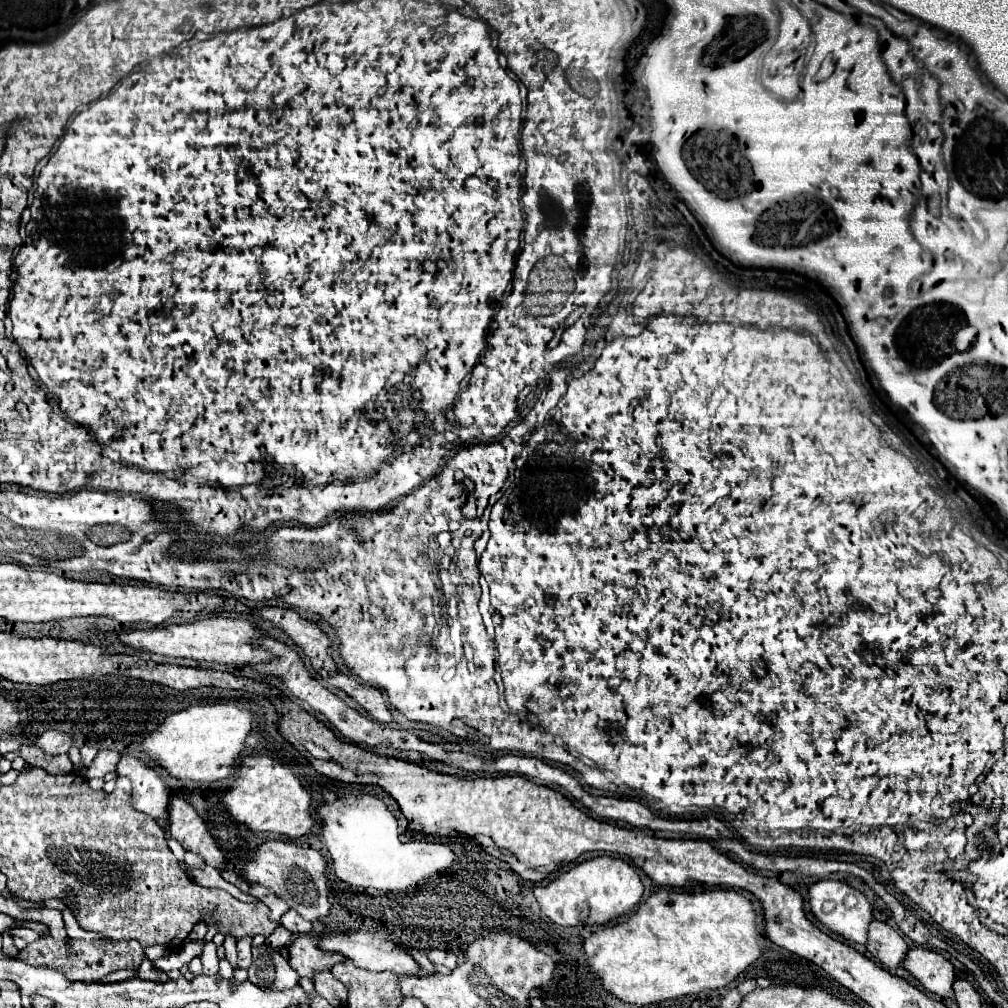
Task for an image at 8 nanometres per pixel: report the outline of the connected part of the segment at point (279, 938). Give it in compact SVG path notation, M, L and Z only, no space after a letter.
M279 928L279 930L275 930L275 934L271 934L265 940L265 946L269 946L269 948L279 952L281 948L285 948L285 944L289 944L289 940L291 940L291 932L287 932L285 928Z

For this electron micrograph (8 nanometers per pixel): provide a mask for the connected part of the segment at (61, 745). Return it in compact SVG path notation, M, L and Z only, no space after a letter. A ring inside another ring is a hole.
M47 730L45 734L41 734L35 740L35 746L41 748L45 754L49 756L57 756L57 754L65 754L71 746L71 738L67 734L55 732L55 730Z

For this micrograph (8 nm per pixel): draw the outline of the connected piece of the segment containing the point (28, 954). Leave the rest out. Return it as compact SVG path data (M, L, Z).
M47 934L45 938L27 944L25 950L21 950L17 954L19 960L23 960L25 964L31 966L49 966L57 972L61 972L69 982L77 982L77 980L97 980L101 976L107 976L115 970L137 970L139 964L143 962L145 954L143 954L143 946L135 940L129 942L85 942L85 940L71 940L67 938L65 942L57 942L55 938L51 938L51 934Z

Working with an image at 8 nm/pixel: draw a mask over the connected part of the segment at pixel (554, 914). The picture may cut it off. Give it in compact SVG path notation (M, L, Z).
M599 856L577 864L569 872L559 874L547 886L537 886L533 890L541 912L559 926L577 924L607 924L613 918L627 914L643 896L643 884L635 868L619 858Z

